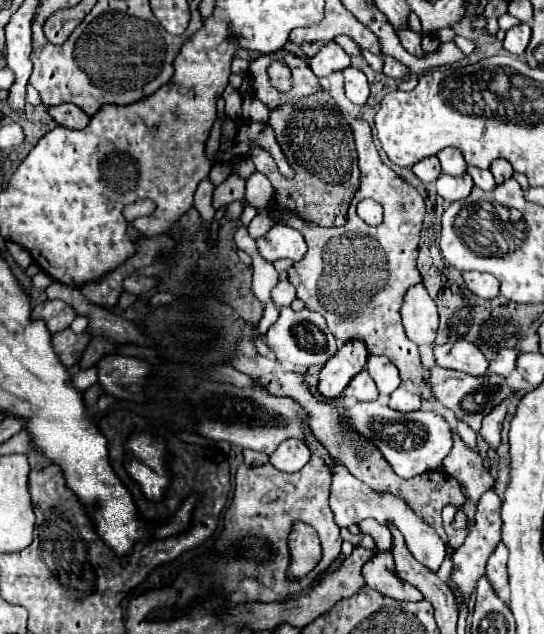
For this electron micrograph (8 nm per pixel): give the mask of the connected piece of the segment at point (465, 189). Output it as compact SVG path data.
M465 173L461 177L451 177L451 175L441 175L437 179L437 193L445 199L445 201L457 201L463 199L471 193L473 189L473 181L471 177Z

